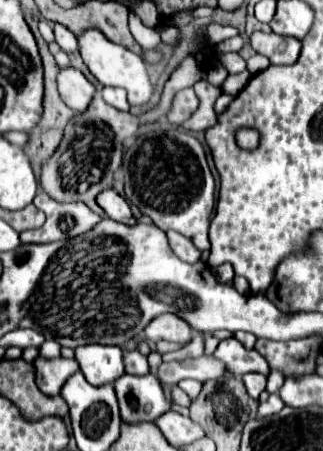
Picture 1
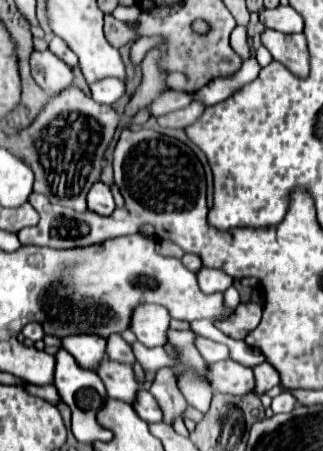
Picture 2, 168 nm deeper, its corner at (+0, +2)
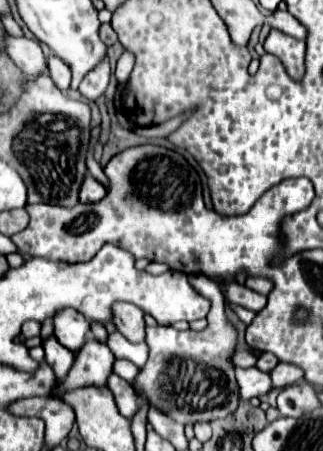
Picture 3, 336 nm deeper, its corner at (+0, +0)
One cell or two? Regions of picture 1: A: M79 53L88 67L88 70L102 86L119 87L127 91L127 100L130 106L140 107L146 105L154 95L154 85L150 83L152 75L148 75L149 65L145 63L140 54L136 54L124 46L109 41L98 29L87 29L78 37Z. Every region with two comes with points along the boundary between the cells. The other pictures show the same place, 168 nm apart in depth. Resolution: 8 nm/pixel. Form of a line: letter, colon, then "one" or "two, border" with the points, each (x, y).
A: one

